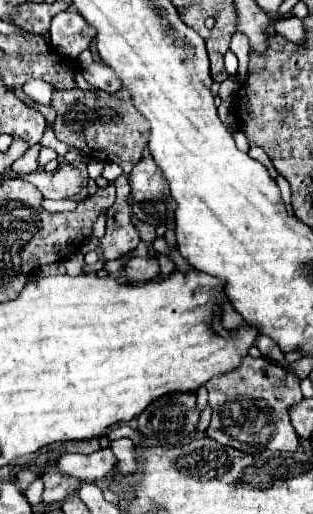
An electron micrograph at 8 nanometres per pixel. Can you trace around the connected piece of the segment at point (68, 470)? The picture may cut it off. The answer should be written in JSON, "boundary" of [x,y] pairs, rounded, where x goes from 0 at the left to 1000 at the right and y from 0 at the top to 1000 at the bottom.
{"boundary":[[[319,874],[307,881],[288,885],[262,885],[262,881],[211,881],[185,893],[179,909],[185,920],[204,928],[236,928],[249,936],[307,936],[326,932],[351,920],[351,912],[364,909],[371,889],[358,885],[351,874]]]}

